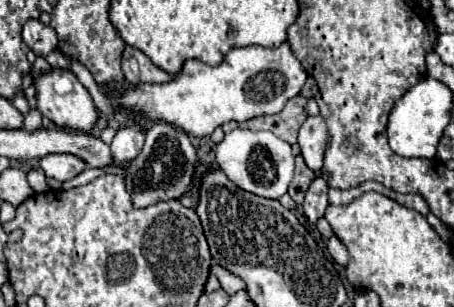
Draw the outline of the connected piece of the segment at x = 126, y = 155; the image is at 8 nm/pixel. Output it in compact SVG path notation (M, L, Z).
M119 128L113 142L111 142L113 160L117 164L133 160L141 150L143 140L145 140L143 130L139 130L139 128Z

